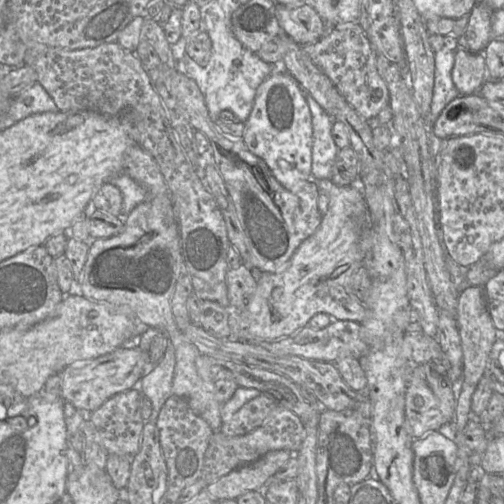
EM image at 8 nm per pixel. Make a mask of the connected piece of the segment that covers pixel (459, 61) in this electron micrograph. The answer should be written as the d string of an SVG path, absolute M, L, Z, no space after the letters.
M458 47L452 68L452 81L462 95L478 92L486 81L487 70L482 53L468 52Z

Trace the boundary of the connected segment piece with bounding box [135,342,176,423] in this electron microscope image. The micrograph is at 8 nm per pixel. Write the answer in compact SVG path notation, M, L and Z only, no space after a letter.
M169 342L164 357L147 375L135 384L135 389L142 392L152 403L152 414L148 421L156 423L160 411L172 394L172 384L176 367L174 346Z

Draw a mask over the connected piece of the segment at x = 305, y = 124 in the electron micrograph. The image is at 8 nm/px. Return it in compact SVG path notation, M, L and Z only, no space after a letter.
M285 71L274 72L259 86L253 108L244 127L244 142L249 151L263 159L275 178L287 189L299 181L312 179L312 117L297 82Z

